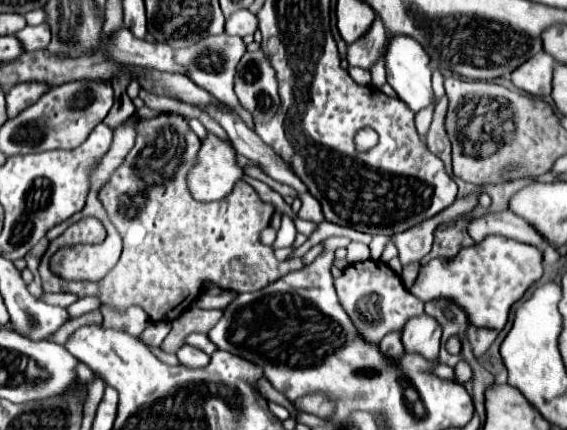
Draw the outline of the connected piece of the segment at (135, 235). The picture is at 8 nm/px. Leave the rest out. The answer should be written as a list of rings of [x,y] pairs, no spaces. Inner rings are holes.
[[[167,113],[157,119],[141,119],[135,128],[135,147],[99,191],[99,201],[123,239],[119,263],[97,283],[63,281],[51,273],[53,253],[63,246],[87,243],[87,230],[90,243],[101,242],[96,237],[100,235],[100,225],[91,225],[90,221],[87,229],[87,220],[79,220],[50,242],[39,263],[45,293],[73,293],[77,297],[95,295],[101,305],[115,311],[139,305],[151,321],[173,321],[197,299],[205,281],[217,283],[222,290],[247,293],[259,291],[289,271],[303,267],[297,259],[277,261],[273,249],[259,241],[259,233],[269,227],[269,217],[275,213],[275,207],[261,201],[247,183],[237,183],[221,201],[201,203],[191,197],[187,173],[197,161],[201,141],[181,115]],[[135,197],[143,197],[143,203],[137,205]]]

